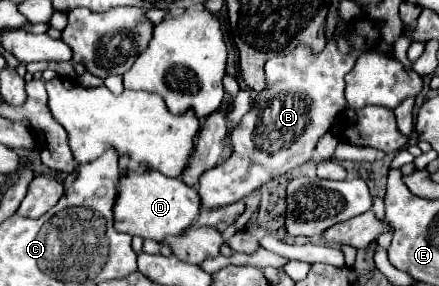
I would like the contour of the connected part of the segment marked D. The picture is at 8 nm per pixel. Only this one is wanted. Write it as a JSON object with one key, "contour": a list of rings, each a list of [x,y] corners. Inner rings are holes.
{"contour":[[[146,164],[128,168],[126,176],[120,176],[116,188],[118,194],[114,202],[114,226],[118,232],[126,232],[130,236],[162,242],[164,236],[186,230],[200,212],[200,198],[194,188],[186,186],[180,178],[170,178],[150,170]]]}

